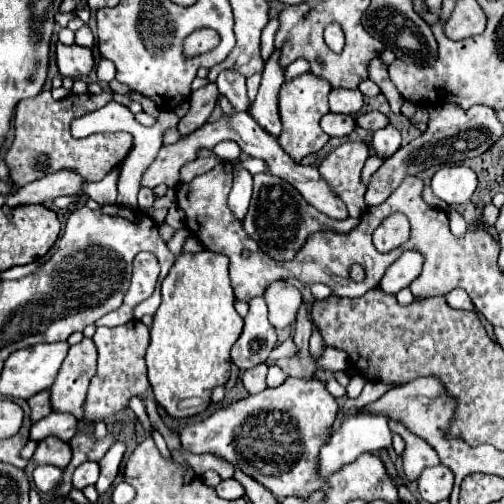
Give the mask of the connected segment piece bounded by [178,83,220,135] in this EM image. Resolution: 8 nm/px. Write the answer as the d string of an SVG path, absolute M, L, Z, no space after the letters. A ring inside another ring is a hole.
M208 83L206 87L202 87L190 95L190 111L178 123L180 135L188 135L190 131L196 131L198 127L202 127L208 121L210 113L216 107L218 95L220 95L220 91L218 91L216 83Z

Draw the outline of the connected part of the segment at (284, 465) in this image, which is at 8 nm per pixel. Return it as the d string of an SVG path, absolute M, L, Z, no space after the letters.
M288 379L284 385L276 387L276 389L264 389L262 393L256 393L256 395L248 395L244 399L238 399L238 401L232 401L230 405L214 411L210 417L202 419L202 421L194 421L194 423L188 423L186 427L182 427L178 431L180 435L180 441L182 441L182 447L190 453L212 453L212 455L218 455L226 461L230 461L234 467L238 467L244 475L252 477L254 481L258 481L260 485L264 485L268 491L272 491L278 499L284 499L284 497L298 497L298 499L306 499L308 495L314 493L314 455L318 455L318 447L314 447L314 433L330 433L330 417L336 417L338 413L338 403L336 399L326 391L326 385L318 379Z

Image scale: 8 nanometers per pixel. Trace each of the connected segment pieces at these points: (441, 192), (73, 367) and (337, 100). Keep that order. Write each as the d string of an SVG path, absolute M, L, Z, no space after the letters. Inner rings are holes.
M440 167L432 177L432 191L448 205L460 205L470 199L476 189L476 173L470 167Z
M82 339L78 345L72 345L68 351L68 357L62 363L62 369L50 387L50 403L52 411L60 413L72 413L80 421L84 419L84 401L86 401L86 391L90 385L90 379L96 375L96 347L92 339Z
M332 89L330 91L330 111L332 113L348 113L354 115L362 109L362 93L356 89Z

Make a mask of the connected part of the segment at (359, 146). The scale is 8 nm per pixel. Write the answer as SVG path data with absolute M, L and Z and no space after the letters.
M364 141L342 143L336 147L320 165L320 175L332 185L334 193L342 197L348 207L350 217L362 215L366 209L364 203L364 183L360 179L364 161L368 159L368 145Z

